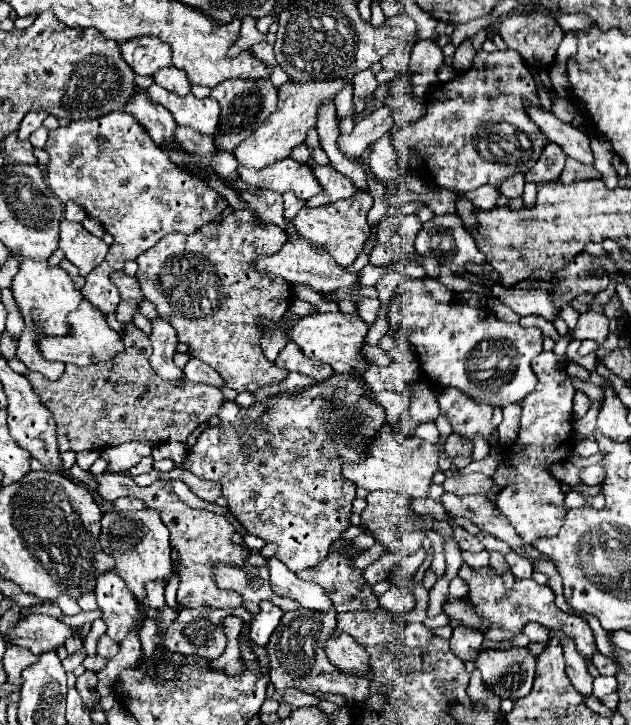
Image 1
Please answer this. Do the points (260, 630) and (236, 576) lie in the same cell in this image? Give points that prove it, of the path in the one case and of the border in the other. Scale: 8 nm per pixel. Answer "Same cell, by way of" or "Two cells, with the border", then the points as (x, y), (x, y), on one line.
Two cells, with the border (254, 614), (254, 612), (258, 611), (258, 604), (262, 600), (269, 600), (271, 603), (277, 604), (277, 607), (280, 607), (284, 612)

